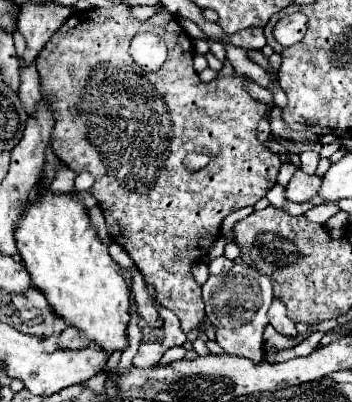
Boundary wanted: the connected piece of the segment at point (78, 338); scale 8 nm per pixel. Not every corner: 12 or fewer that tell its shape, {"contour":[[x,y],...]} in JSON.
{"contour":[[71,326],[61,336],[63,348],[85,348],[89,342]]}

